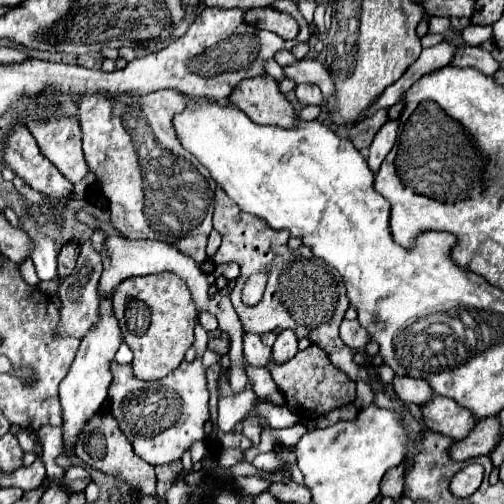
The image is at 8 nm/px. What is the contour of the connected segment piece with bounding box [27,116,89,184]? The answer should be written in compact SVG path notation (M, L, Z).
M47 118L27 124L43 156L71 182L79 182L89 170L81 150L81 130L75 118Z

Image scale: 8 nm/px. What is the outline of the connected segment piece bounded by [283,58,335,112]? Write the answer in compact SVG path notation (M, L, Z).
M297 60L295 64L283 68L285 70L285 76L291 78L295 84L301 84L301 82L315 82L319 88L321 88L321 94L323 94L323 104L321 108L327 112L329 110L329 104L327 100L335 94L335 86L331 82L331 76L327 72L327 68L317 62L317 60Z

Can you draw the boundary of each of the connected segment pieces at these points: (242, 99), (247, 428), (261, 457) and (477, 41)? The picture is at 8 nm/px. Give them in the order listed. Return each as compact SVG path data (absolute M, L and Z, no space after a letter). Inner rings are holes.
M271 76L243 80L231 94L231 102L257 124L295 128L299 122L297 112L279 92L279 86Z
M248 418L243 420L243 433L248 437L252 442L259 442L259 436L261 435L262 428L258 424L256 418Z
M270 451L267 453L259 453L252 461L252 465L257 469L275 473L275 470L280 468L283 465L283 462L277 458L275 451Z
M467 26L467 28L461 32L461 40L463 40L467 46L481 46L483 42L491 40L491 36L493 36L491 26Z

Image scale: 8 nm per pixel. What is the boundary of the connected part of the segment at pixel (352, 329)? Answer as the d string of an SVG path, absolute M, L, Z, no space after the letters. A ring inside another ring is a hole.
M343 320L341 328L339 328L339 336L341 336L341 340L343 340L349 348L357 348L357 350L361 350L361 348L369 342L369 336L367 336L365 328L359 326L357 320L353 320L353 322Z

